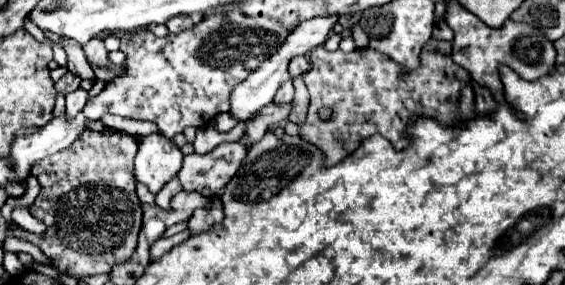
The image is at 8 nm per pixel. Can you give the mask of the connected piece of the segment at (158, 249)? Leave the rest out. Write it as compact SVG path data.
M185 229L185 231L181 231L181 233L177 233L177 235L173 235L173 237L169 237L169 239L165 239L165 237L161 237L153 247L151 247L151 257L155 259L155 257L161 257L163 253L167 253L169 249L173 249L175 245L179 245L179 243L183 243L185 239L189 239L189 235L191 235L191 231L189 229Z

